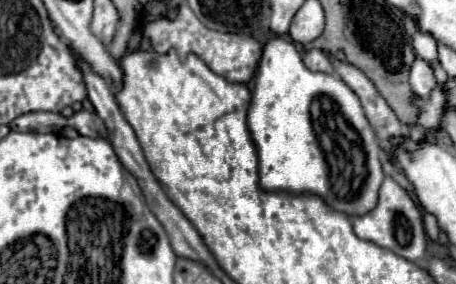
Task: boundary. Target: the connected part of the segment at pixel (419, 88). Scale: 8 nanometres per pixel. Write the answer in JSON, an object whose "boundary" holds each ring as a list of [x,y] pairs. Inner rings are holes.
{"boundary":[[[422,59],[414,61],[412,71],[410,71],[410,87],[418,99],[430,97],[430,91],[436,87],[436,79],[434,79],[432,67],[426,61],[422,61]]]}

